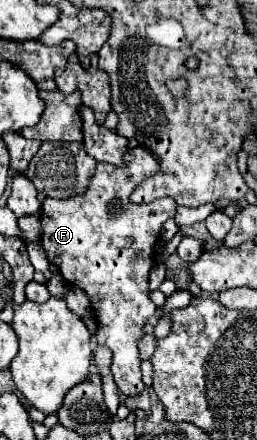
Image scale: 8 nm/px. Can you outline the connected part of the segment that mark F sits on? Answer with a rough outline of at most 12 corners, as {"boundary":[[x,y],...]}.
{"boundary":[[138,145],[84,195],[42,201],[42,247],[90,297],[124,395],[144,389],[148,273],[176,201]]}

